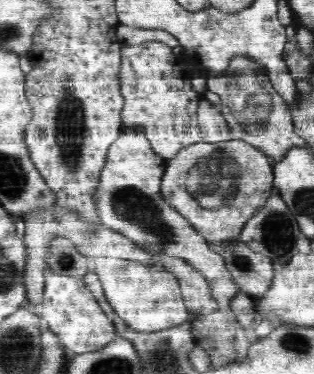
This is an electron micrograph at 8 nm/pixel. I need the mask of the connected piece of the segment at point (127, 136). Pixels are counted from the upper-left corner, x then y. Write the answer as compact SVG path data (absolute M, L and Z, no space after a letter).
M125 128L108 149L92 199L100 223L122 233L153 257L162 254L193 266L210 283L219 309L227 309L231 299L240 291L218 250L213 249L190 220L179 214L162 195L162 177L167 163L167 158L153 151L145 134Z

